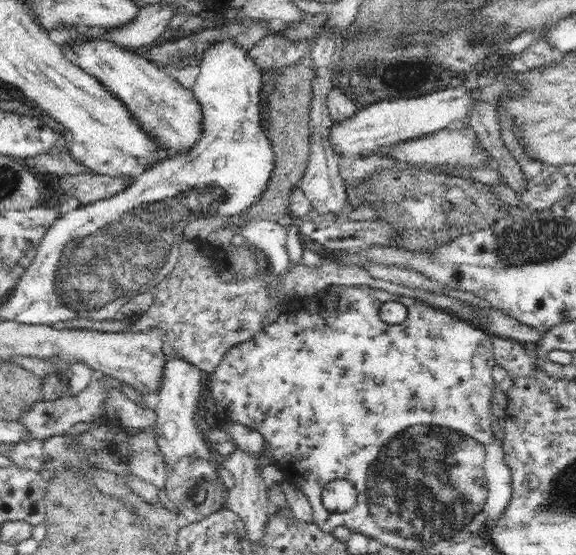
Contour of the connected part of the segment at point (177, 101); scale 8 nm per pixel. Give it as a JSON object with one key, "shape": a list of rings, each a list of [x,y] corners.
{"shape":[[[100,41],[84,43],[77,46],[78,66],[96,77],[130,111],[155,150],[164,150],[168,159],[189,155],[205,138],[205,112],[196,93],[169,76],[162,66],[130,52]]]}

